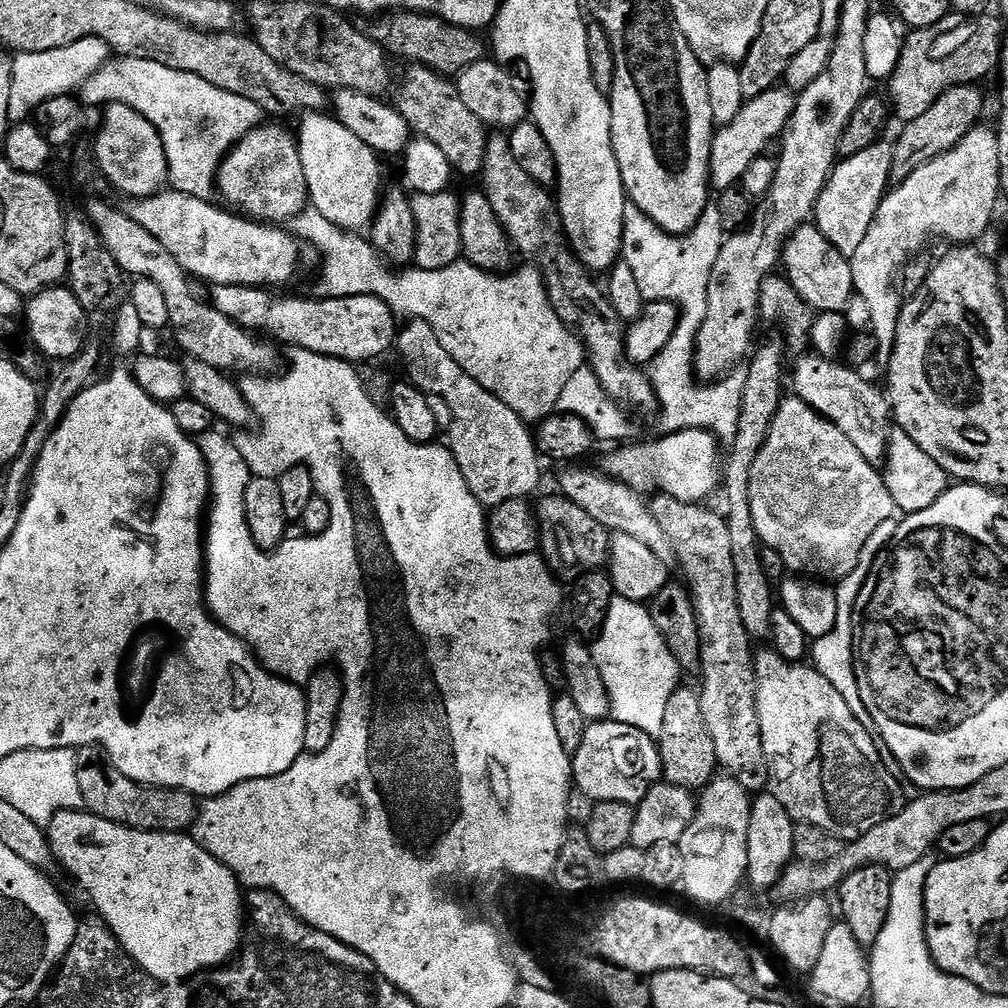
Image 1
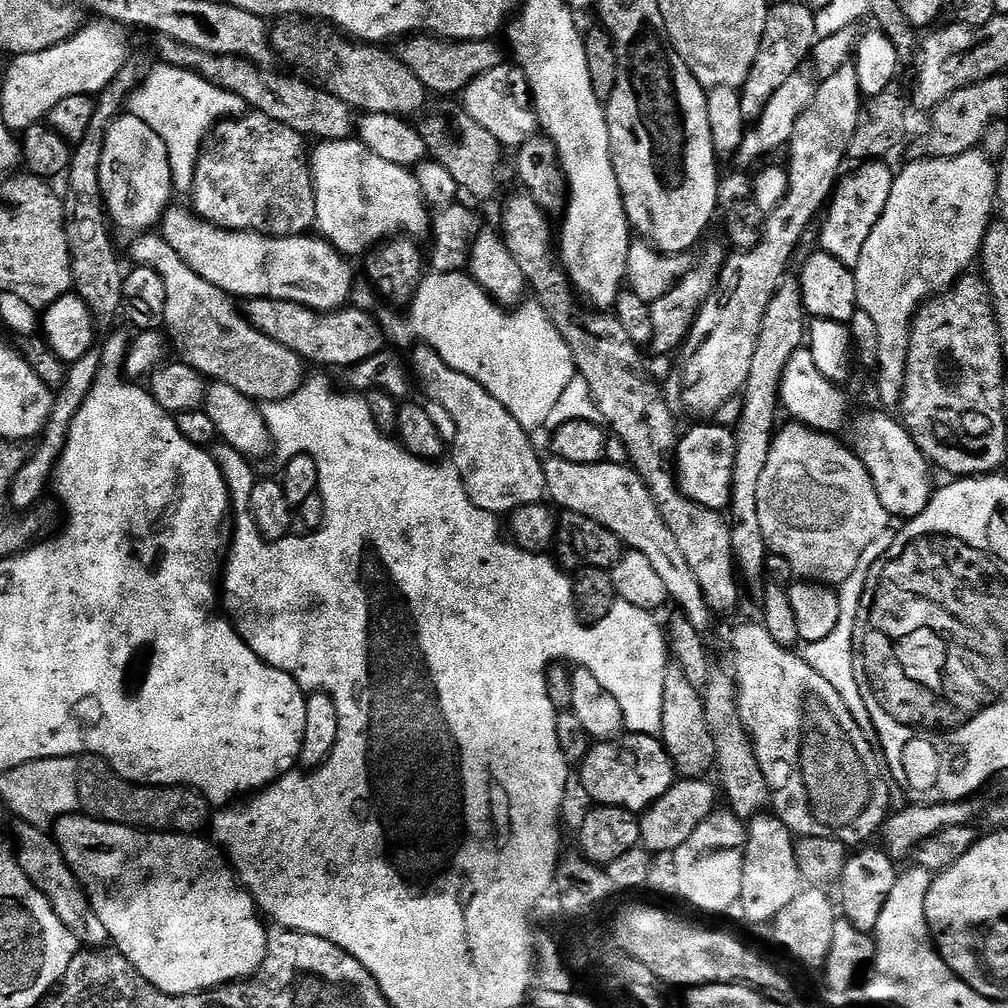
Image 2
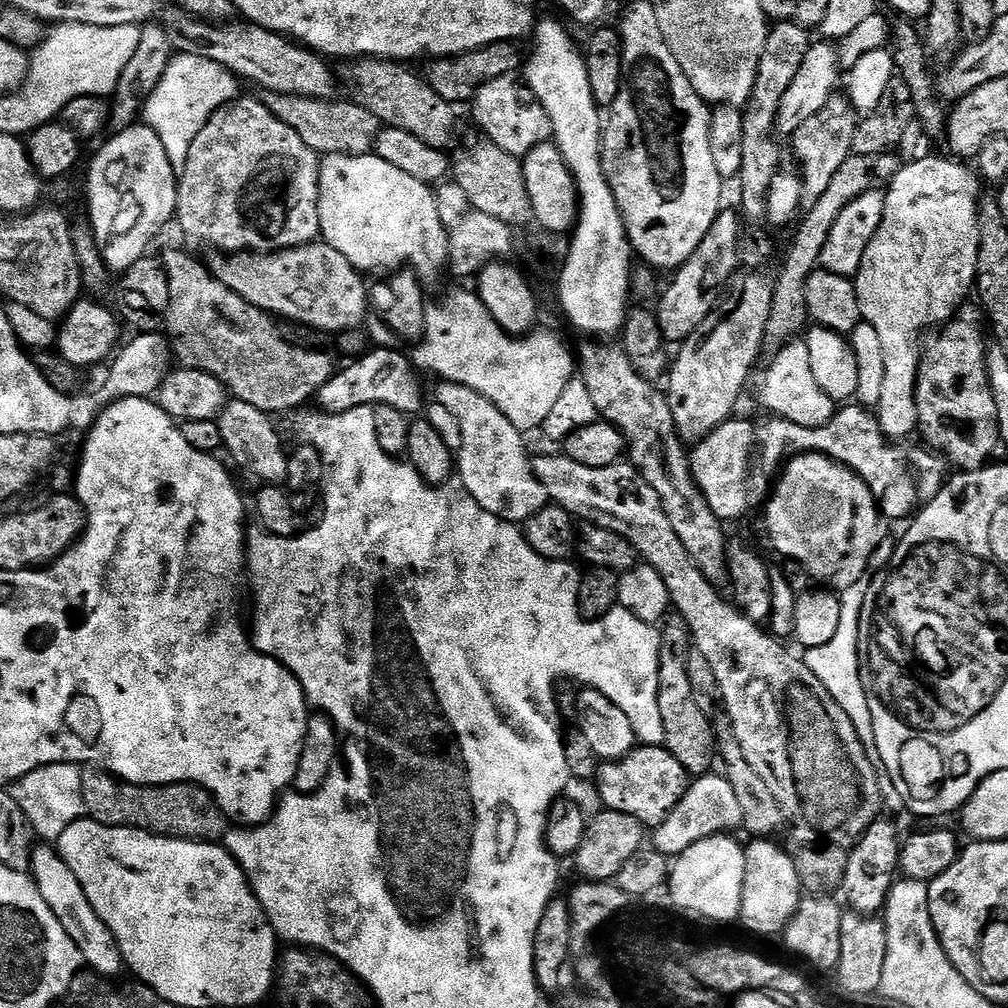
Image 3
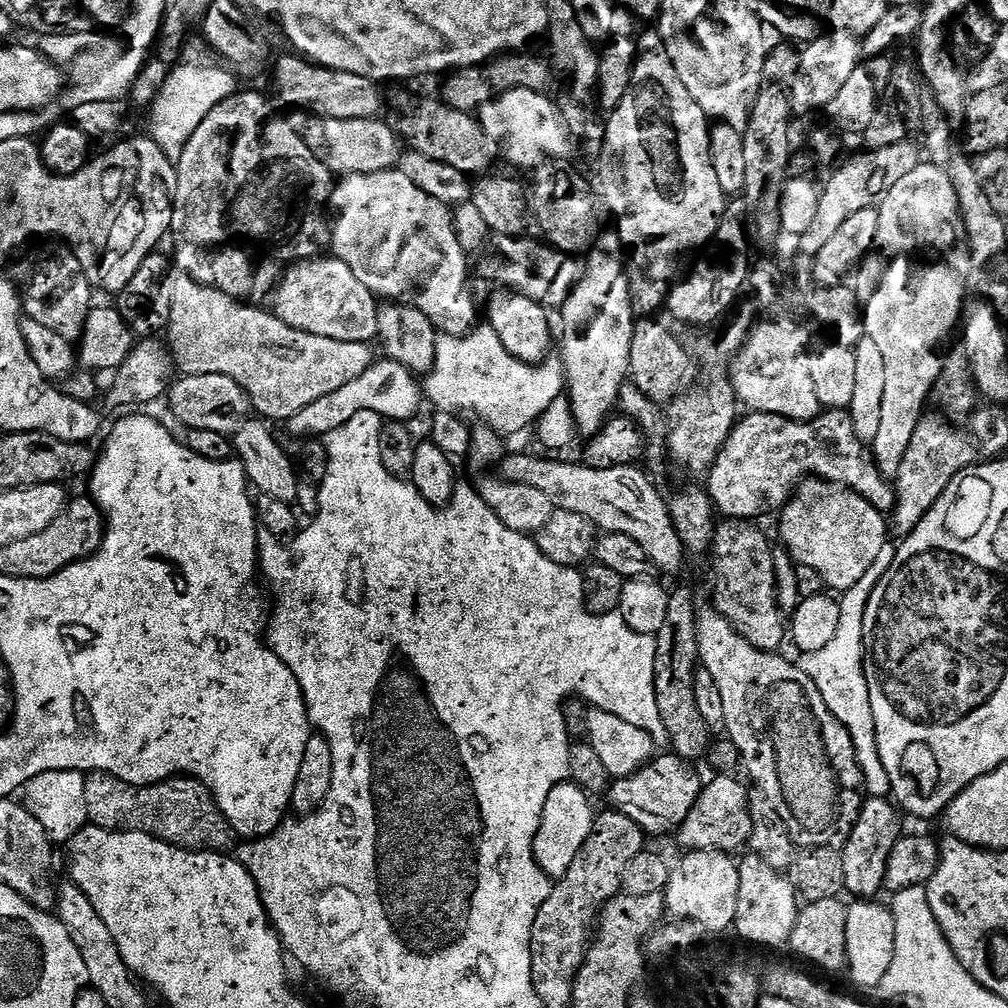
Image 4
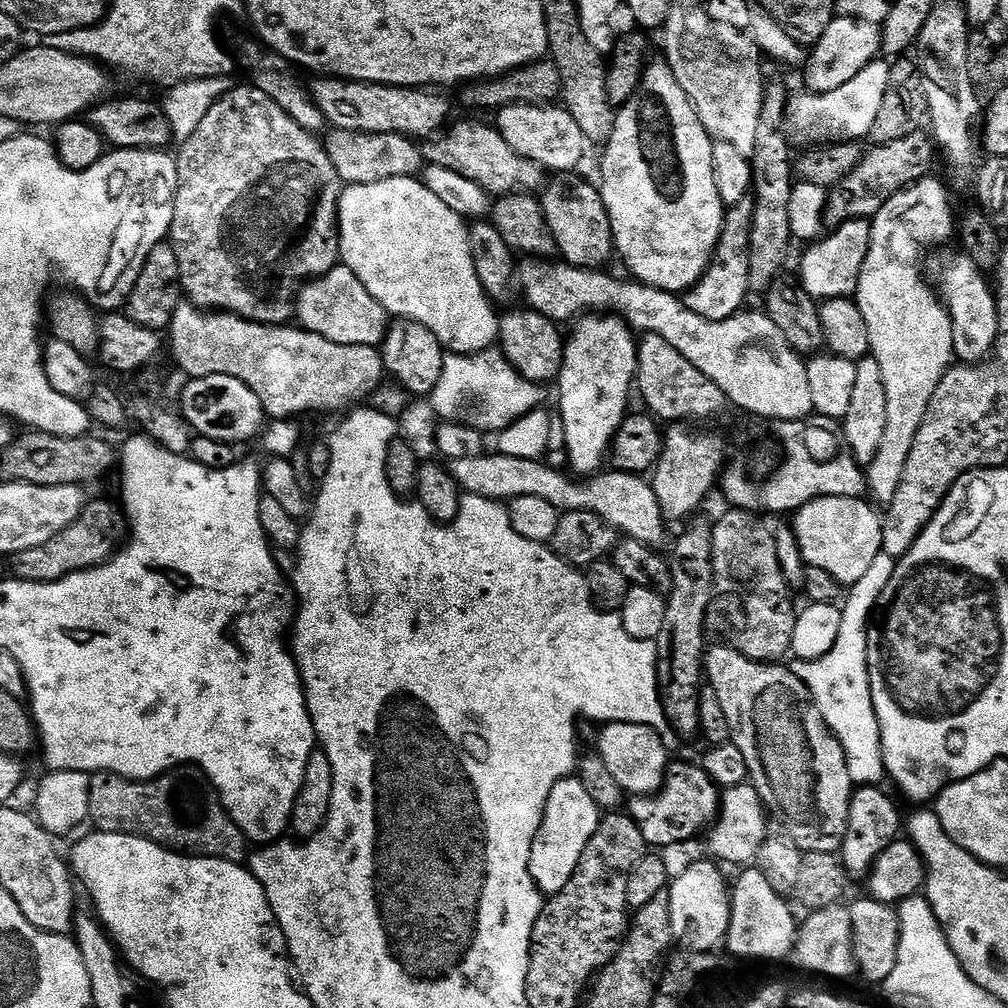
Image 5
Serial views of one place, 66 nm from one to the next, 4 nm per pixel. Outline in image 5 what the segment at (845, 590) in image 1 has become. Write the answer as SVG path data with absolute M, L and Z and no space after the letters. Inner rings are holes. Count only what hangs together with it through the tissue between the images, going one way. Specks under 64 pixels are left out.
M882 551L874 558L870 570L847 589L848 601L842 604L842 627L838 630L838 642L821 660L796 660L792 673L804 683L812 694L822 718L838 738L850 766L850 778L856 786L880 786L886 780L884 771L884 747L880 737L878 718L870 690L868 673L868 625L872 613L877 611L880 595L896 569L897 557Z

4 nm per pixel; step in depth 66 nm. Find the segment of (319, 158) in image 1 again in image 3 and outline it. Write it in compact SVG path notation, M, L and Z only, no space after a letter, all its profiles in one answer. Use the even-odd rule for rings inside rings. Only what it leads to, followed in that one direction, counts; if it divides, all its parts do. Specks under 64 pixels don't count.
M380 156L323 157L318 212L323 243L338 250L361 273L388 274L407 266L421 281L429 282L445 271L449 229L440 217L435 191Z

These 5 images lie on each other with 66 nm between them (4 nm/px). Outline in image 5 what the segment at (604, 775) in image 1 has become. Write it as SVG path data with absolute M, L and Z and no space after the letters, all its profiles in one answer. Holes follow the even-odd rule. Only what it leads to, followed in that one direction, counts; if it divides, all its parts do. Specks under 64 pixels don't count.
M672 762L668 765L663 788L650 796L635 797L630 815L643 827L645 845L662 850L660 848L668 848L671 844L684 844L694 839L700 831L703 833L719 813L721 795L721 789L704 773L699 763Z

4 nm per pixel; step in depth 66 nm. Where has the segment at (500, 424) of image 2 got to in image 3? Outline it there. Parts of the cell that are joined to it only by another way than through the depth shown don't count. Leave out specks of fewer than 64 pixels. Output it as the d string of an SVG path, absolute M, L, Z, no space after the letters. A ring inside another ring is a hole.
M461 384L437 385L435 403L446 406L462 430L462 446L454 453L458 483L482 510L490 510L490 514L510 524L523 525L550 502L545 486L532 472L532 460L524 445L525 433L519 432L490 398L482 398L482 394Z

